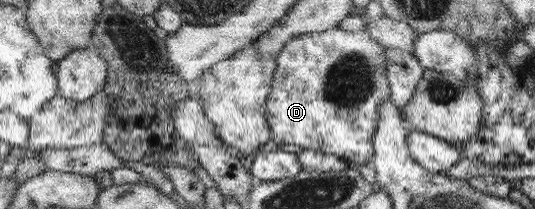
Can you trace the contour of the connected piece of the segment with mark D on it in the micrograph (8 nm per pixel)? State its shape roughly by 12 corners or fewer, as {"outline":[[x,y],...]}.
{"outline":[[367,30],[277,56],[276,144],[371,166],[388,49]]}

